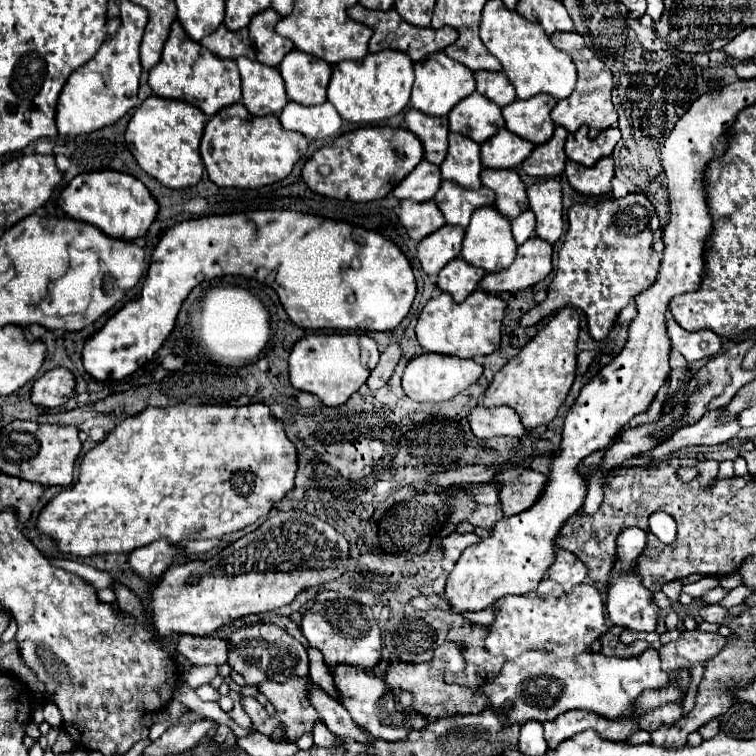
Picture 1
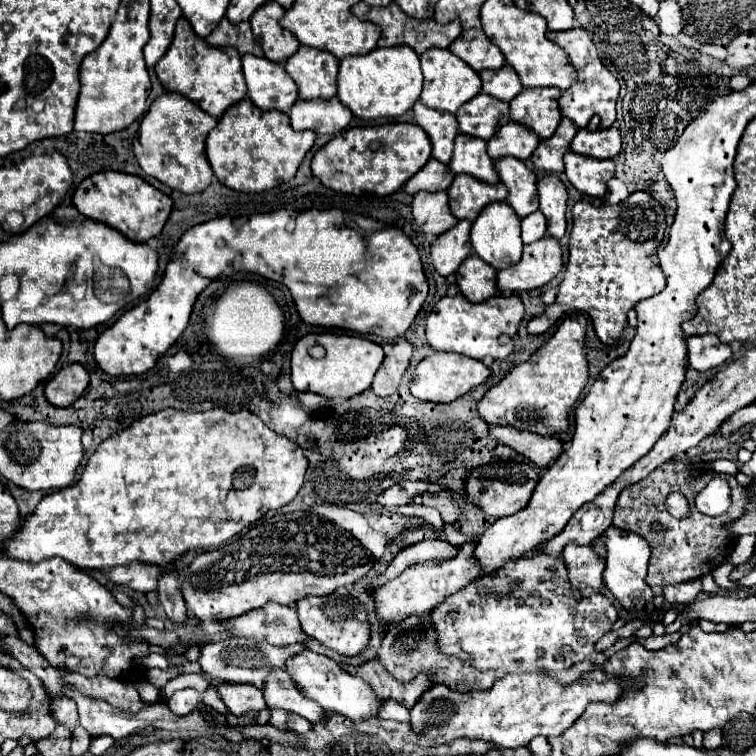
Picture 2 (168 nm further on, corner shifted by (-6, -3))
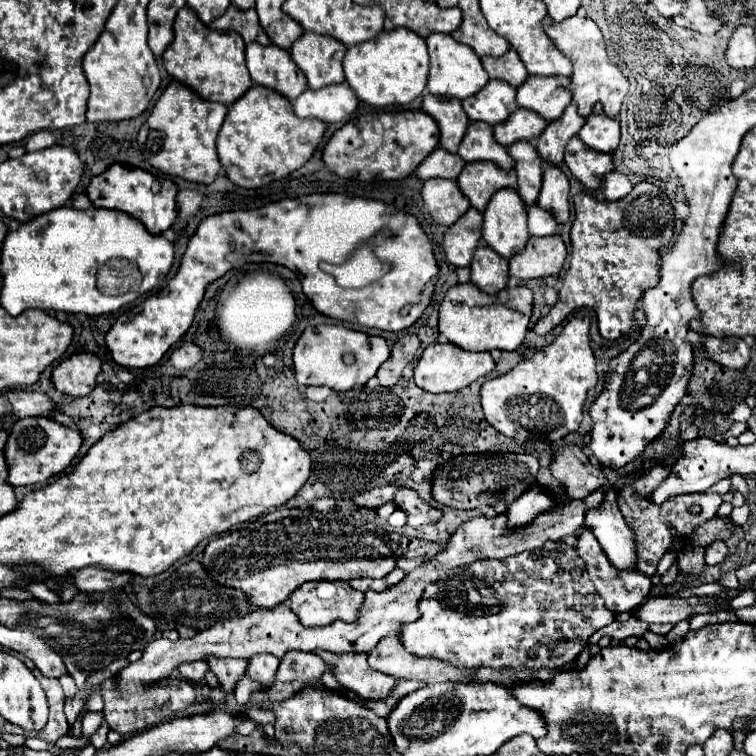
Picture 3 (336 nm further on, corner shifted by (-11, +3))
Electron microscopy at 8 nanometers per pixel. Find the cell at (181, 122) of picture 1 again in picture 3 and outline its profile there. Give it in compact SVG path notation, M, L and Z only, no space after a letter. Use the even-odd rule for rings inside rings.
M172 80L146 120L150 136L142 148L142 156L162 174L210 184L222 168L216 154L216 136L224 122L226 110L228 108L224 104L208 102L182 82Z

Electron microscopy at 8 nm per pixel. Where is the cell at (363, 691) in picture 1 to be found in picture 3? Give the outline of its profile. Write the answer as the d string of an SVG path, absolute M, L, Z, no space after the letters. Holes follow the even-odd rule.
M290 650L280 660L280 666L276 670L276 680L278 682L310 682L310 680L322 678L324 670L330 670L330 666L314 652Z

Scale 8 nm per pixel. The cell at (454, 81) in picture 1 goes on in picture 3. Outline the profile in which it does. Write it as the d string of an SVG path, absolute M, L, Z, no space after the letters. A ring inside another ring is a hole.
M432 32L426 38L426 44L428 44L428 52L430 52L430 76L428 76L428 86L426 86L428 92L464 100L464 98L476 94L478 90L482 90L486 86L486 82L490 80L480 58L474 54L474 50L456 42L450 34Z

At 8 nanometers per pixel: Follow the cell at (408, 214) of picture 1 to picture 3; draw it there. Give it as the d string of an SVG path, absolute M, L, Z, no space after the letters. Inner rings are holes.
M444 178L426 180L422 188L422 198L432 220L444 226L452 226L470 208L470 202L458 188L456 180Z

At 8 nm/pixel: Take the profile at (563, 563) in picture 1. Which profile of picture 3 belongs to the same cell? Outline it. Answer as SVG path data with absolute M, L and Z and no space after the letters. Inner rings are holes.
M586 528L582 532L582 536L578 538L576 550L580 552L580 556L584 558L584 562L588 566L588 574L590 574L590 580L594 582L594 586L596 586L596 592L604 598L606 608L612 610L614 614L636 610L636 606L644 604L644 600L650 596L650 592L652 592L652 580L646 574L642 574L638 568L628 568L628 570L614 568L608 562L608 556L604 554L600 542L596 542L596 536L592 534L592 530Z

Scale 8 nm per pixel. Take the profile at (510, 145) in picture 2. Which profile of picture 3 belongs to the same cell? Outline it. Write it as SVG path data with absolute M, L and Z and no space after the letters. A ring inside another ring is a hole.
M518 108L508 116L508 120L494 126L494 138L500 144L510 146L518 140L532 140L540 136L546 124L548 122L540 114L526 108Z

